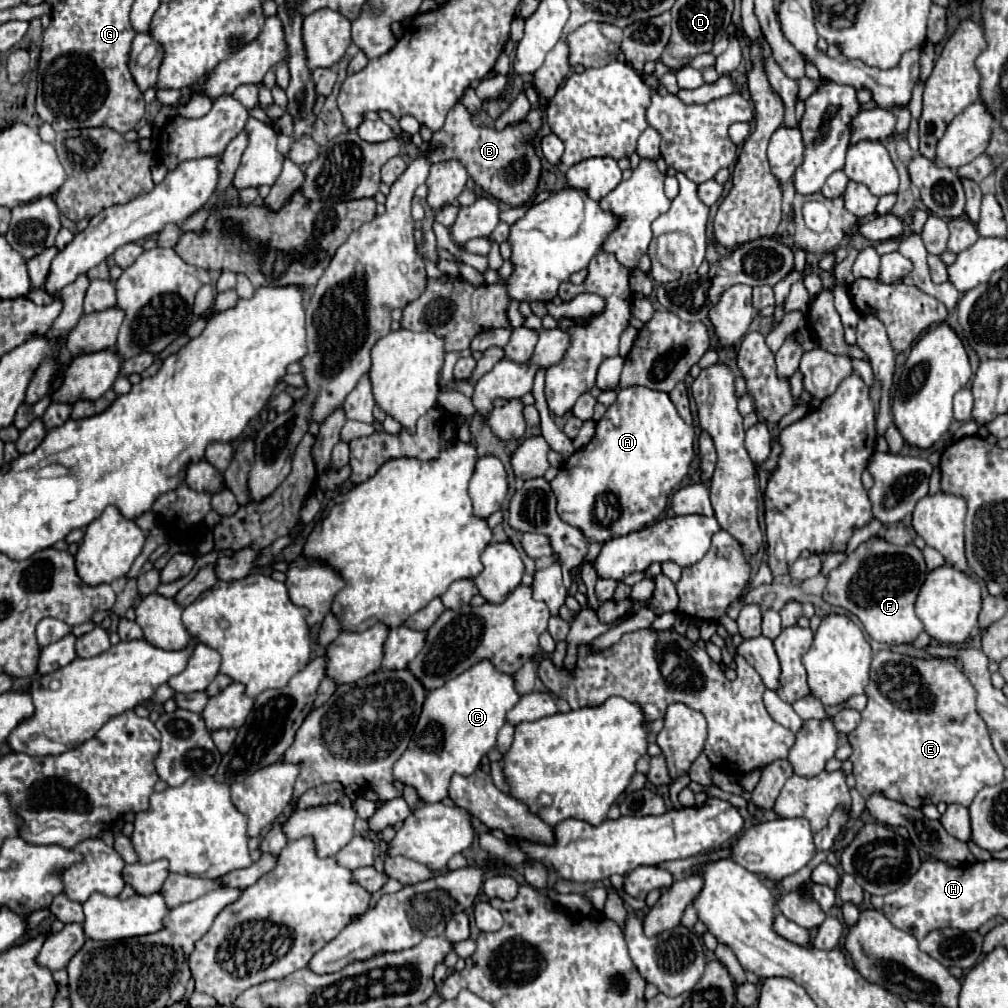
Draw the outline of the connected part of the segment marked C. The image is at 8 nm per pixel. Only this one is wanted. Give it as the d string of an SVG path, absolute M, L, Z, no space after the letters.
M487 659L479 661L477 665L469 667L461 675L457 675L455 679L447 681L443 687L433 689L433 691L427 693L423 711L421 711L419 721L417 721L417 729L421 729L419 731L419 745L411 743L409 749L395 761L393 775L399 781L409 783L415 789L419 789L419 797L423 801L427 801L427 803L437 803L437 801L445 799L445 793L447 793L451 777L455 773L459 773L459 775L471 775L471 773L475 773L475 769L479 767L481 759L495 747L497 733L505 725L505 715L507 715L507 711L517 701L519 701L519 693L515 689L513 675L501 673Z

